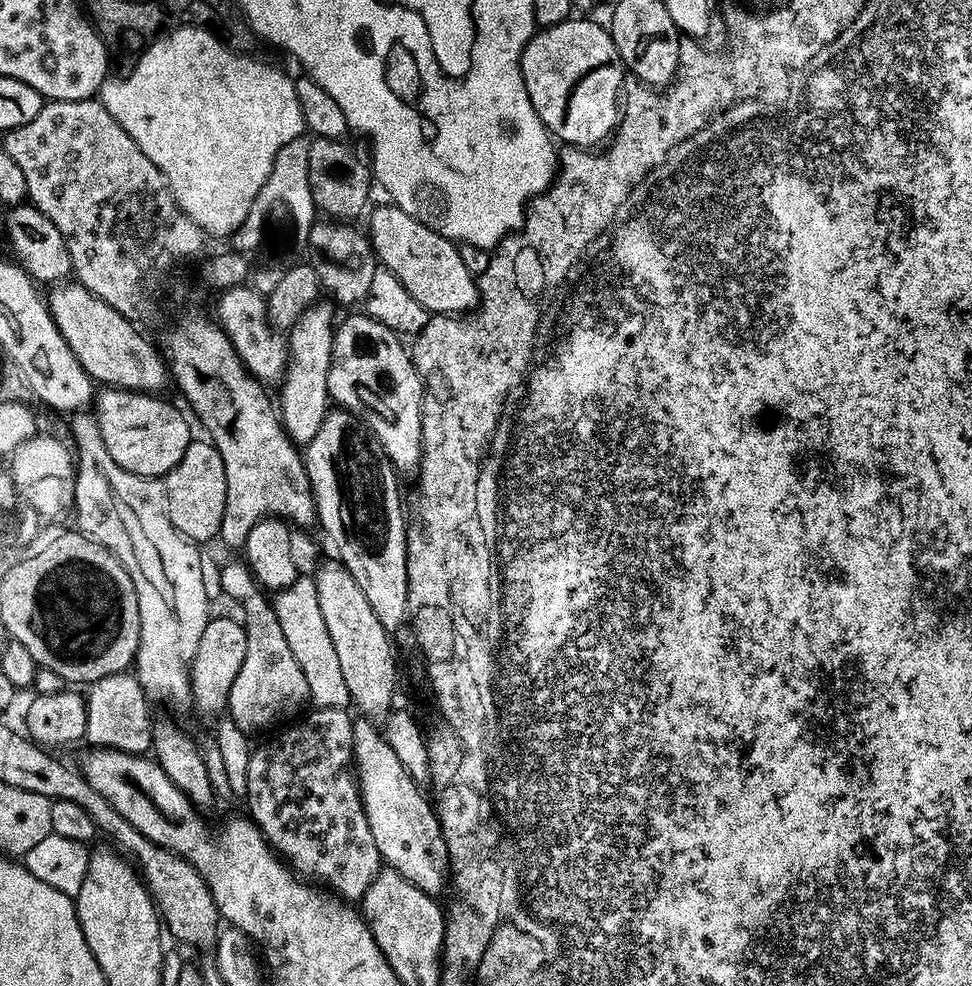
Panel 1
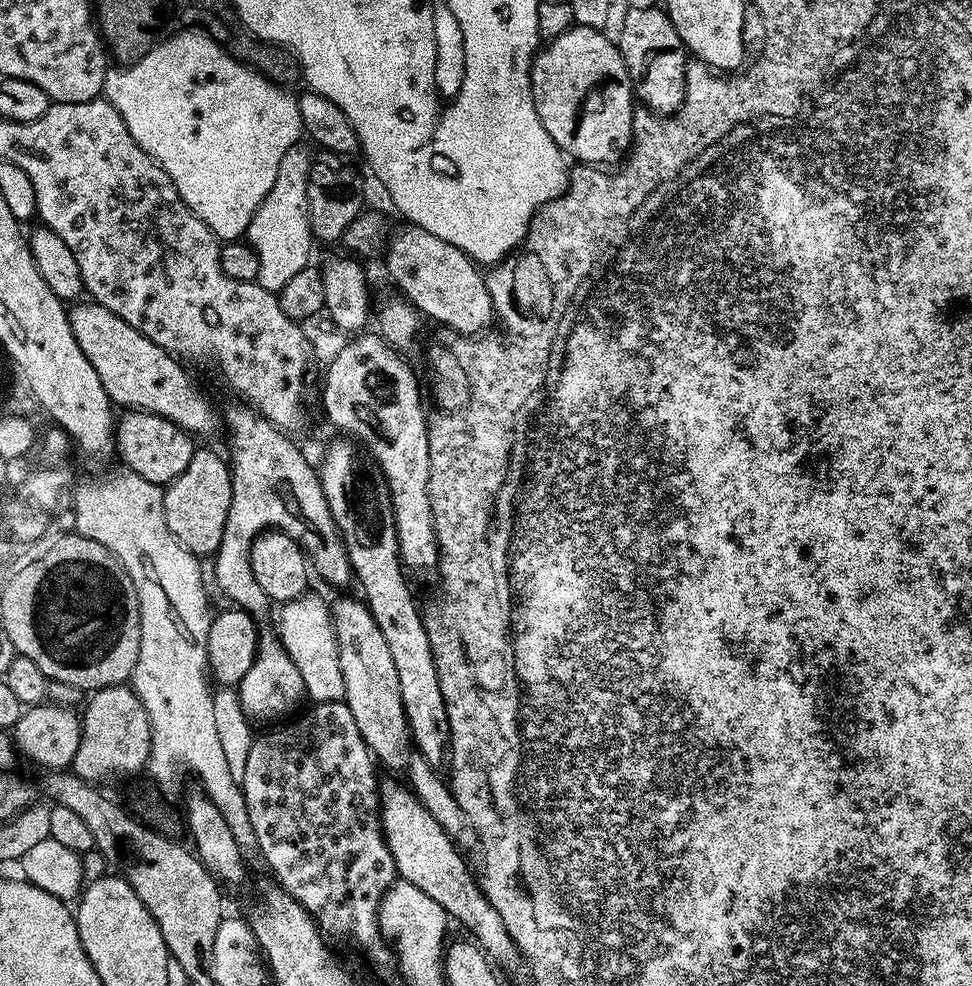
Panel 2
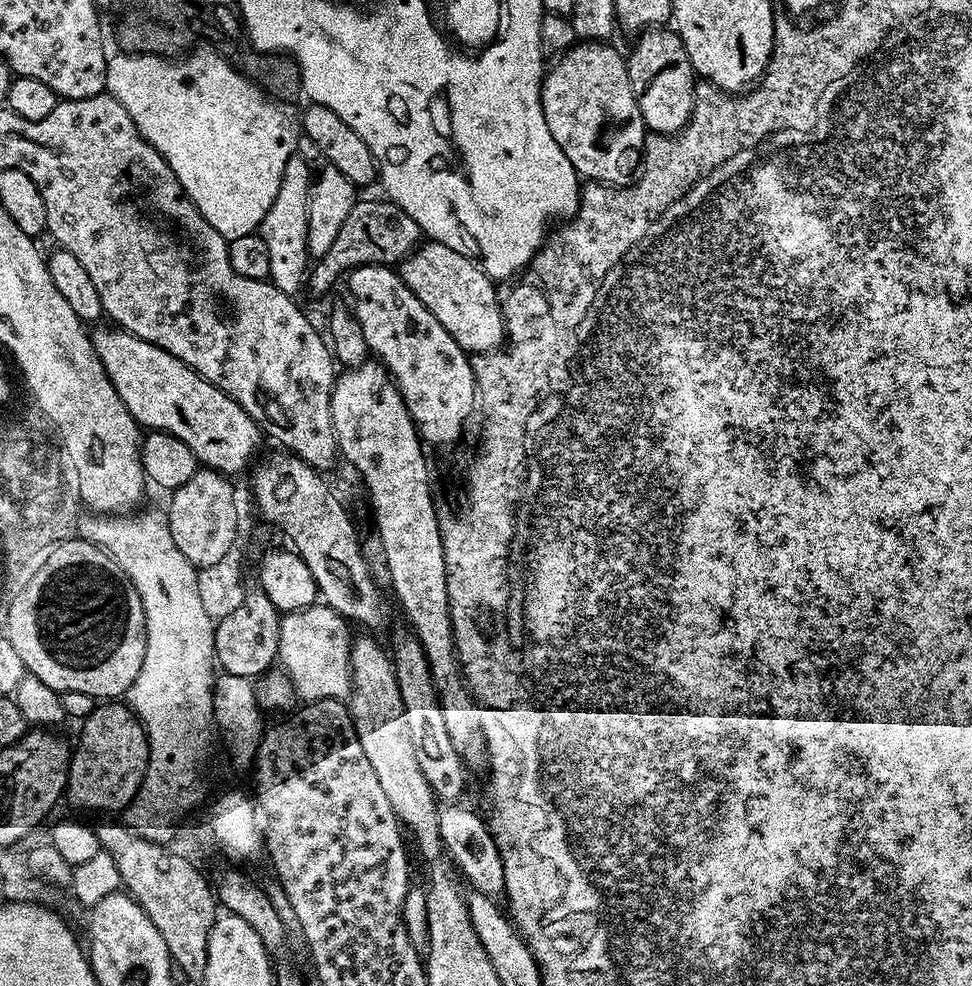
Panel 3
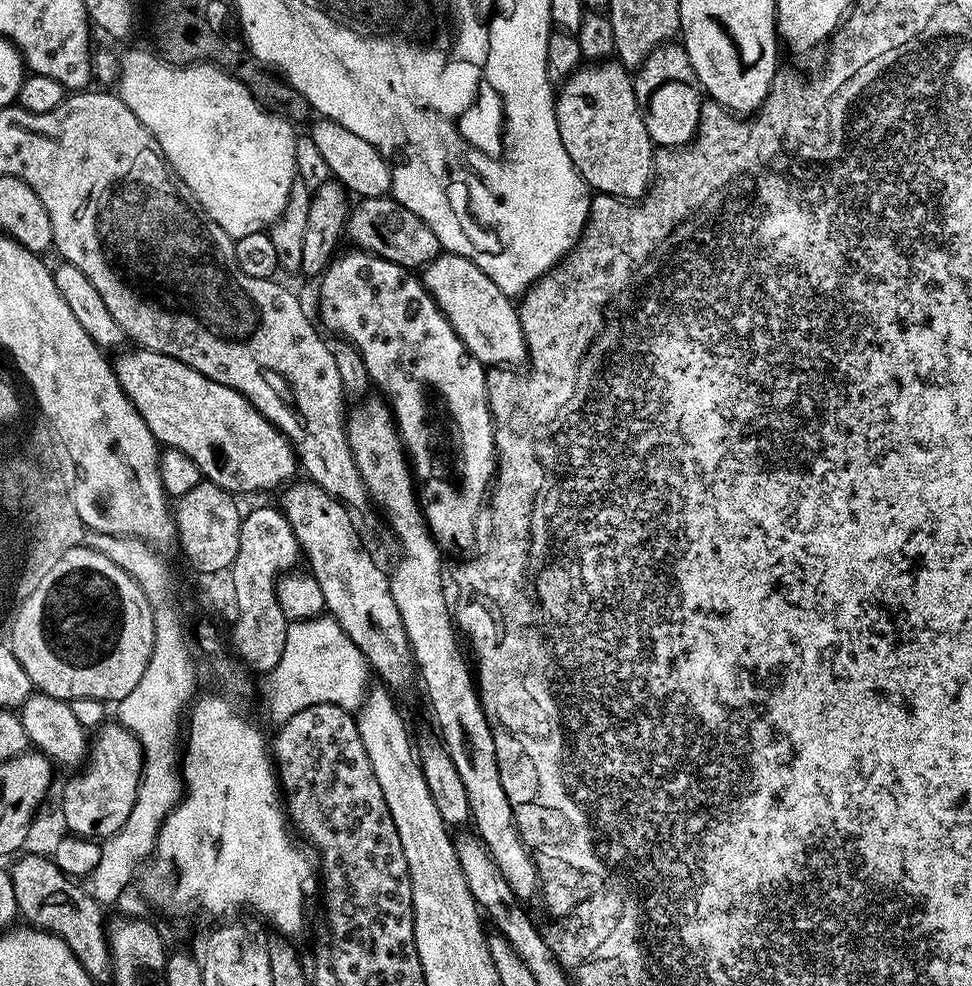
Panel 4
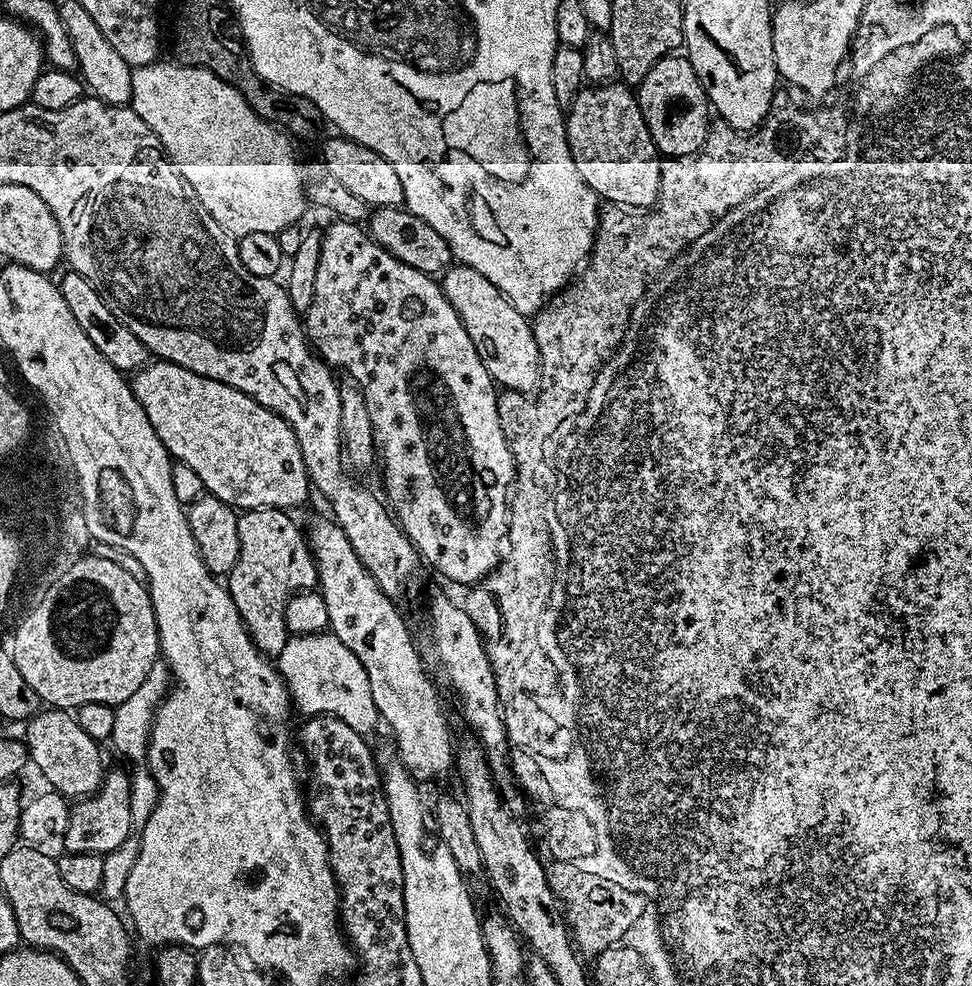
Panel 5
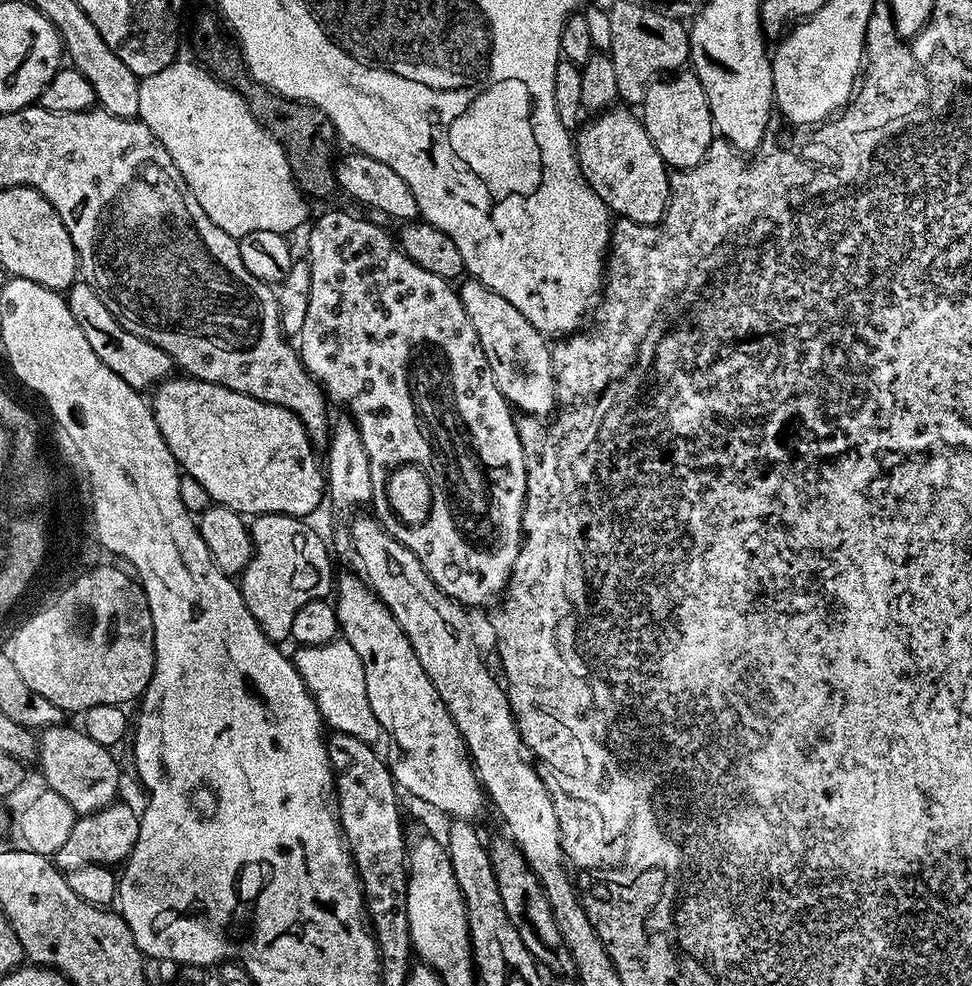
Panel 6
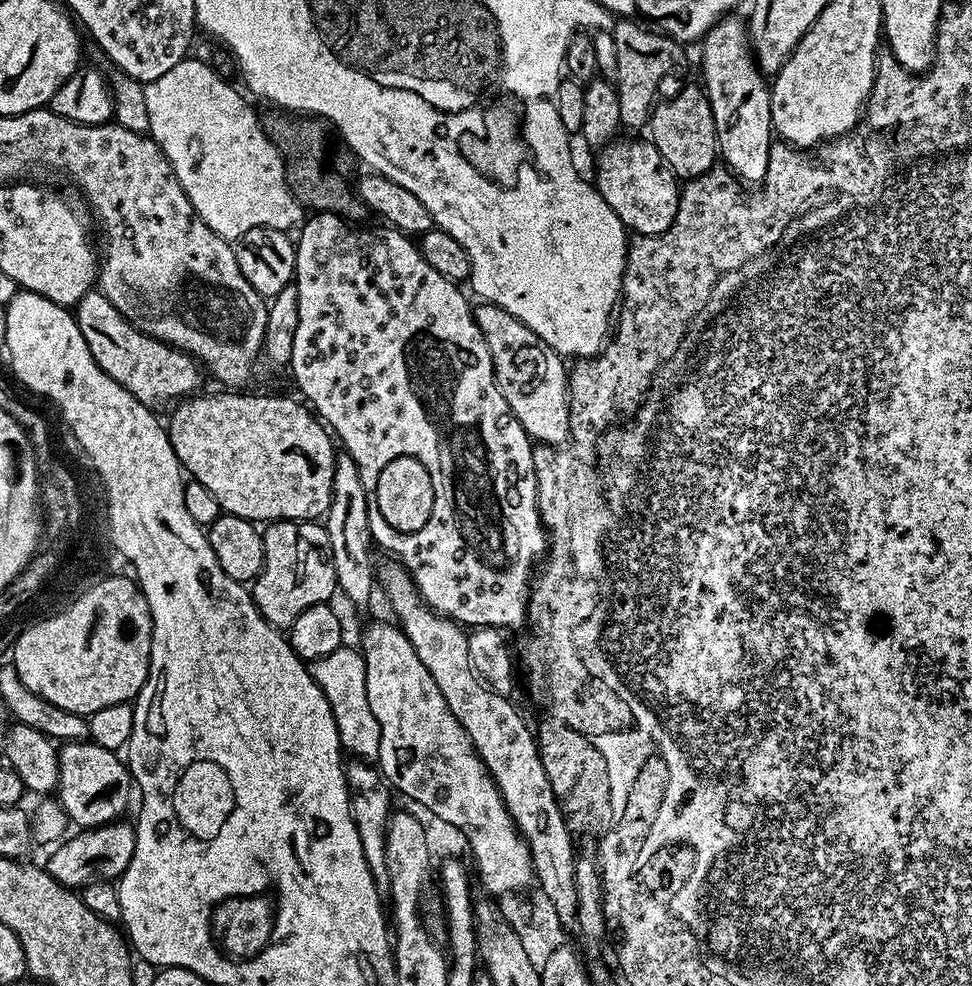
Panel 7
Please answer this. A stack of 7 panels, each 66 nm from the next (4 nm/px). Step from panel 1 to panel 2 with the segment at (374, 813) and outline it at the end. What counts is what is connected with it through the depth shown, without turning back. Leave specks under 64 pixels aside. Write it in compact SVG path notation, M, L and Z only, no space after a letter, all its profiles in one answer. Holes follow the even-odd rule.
M388 780L379 785L380 793L380 828L384 832L384 840L388 843L390 854L396 863L399 879L413 883L427 897L432 898L438 906L445 909L447 915L457 920L471 939L482 949L493 965L501 964L504 968L512 968L518 964L516 943L510 938L502 916L494 910L492 903L480 891L479 883L474 882L473 875L464 866L464 860L456 853L451 844L449 833L444 827L420 805L416 793L403 783L395 784Z

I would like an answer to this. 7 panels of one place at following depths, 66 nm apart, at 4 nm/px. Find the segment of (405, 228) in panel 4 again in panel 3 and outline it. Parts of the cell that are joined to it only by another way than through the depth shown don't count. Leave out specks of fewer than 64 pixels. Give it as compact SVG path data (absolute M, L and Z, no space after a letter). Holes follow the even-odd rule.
M386 198L380 200L359 199L349 217L342 222L341 232L337 240L330 246L326 254L317 259L311 267L306 284L316 294L324 294L353 268L362 265L383 264L394 266L407 259L408 255L418 248L423 239L423 232L414 218L406 214L401 207Z

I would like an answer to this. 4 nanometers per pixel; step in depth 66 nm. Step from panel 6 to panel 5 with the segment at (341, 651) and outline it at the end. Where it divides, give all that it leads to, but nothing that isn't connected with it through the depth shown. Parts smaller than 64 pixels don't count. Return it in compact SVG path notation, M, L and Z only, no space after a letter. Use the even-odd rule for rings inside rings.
M325 630L301 636L289 635L286 646L282 646L282 654L278 657L278 671L290 689L295 707L299 711L301 708L305 717L333 716L346 722L350 730L363 730L365 733L374 731L376 724L381 723L380 712L374 706L374 694L370 694L370 678L366 678L362 662L354 658L354 650L349 650L332 631Z

